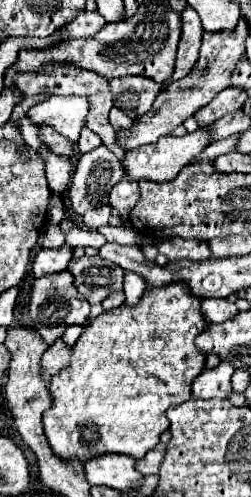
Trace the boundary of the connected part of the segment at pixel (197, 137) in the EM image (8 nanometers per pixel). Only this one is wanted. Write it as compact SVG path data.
M199 128L193 134L185 134L183 138L175 136L165 136L165 140L159 140L157 144L149 144L145 148L135 148L133 152L127 152L123 158L123 170L125 176L131 180L151 180L157 184L173 180L183 166L187 166L197 154L203 152L203 148L209 144L209 136L205 136L205 130Z

